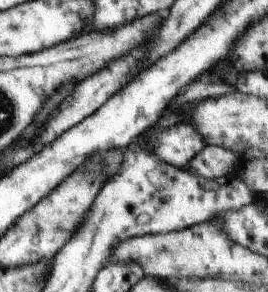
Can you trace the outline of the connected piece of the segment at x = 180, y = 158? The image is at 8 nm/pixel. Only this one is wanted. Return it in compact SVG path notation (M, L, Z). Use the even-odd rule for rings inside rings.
M189 121L175 124L169 129L147 129L141 137L146 147L149 143L159 161L184 169L191 158L206 145L201 134Z

